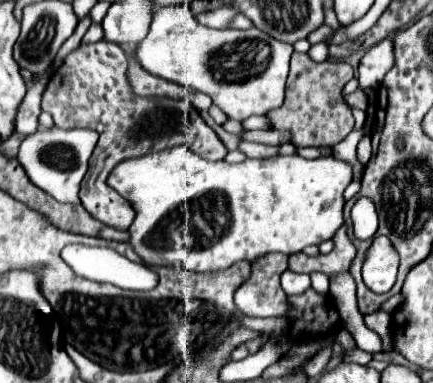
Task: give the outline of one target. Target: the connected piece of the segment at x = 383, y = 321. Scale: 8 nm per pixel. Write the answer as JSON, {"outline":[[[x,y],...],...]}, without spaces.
{"outline":[[[374,312],[364,316],[364,322],[370,330],[374,330],[376,334],[382,336],[384,342],[384,350],[392,350],[392,336],[390,336],[390,314],[386,312]]]}

